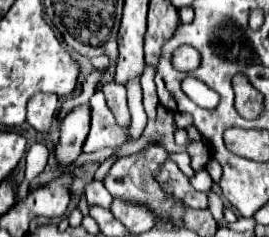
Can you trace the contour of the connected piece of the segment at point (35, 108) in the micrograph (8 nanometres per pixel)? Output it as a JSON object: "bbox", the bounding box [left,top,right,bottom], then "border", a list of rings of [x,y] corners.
{"bbox":[27,93,59,129],"border":[[[37,93],[27,105],[27,121],[33,129],[49,129],[59,111],[59,97],[53,93]]]}

